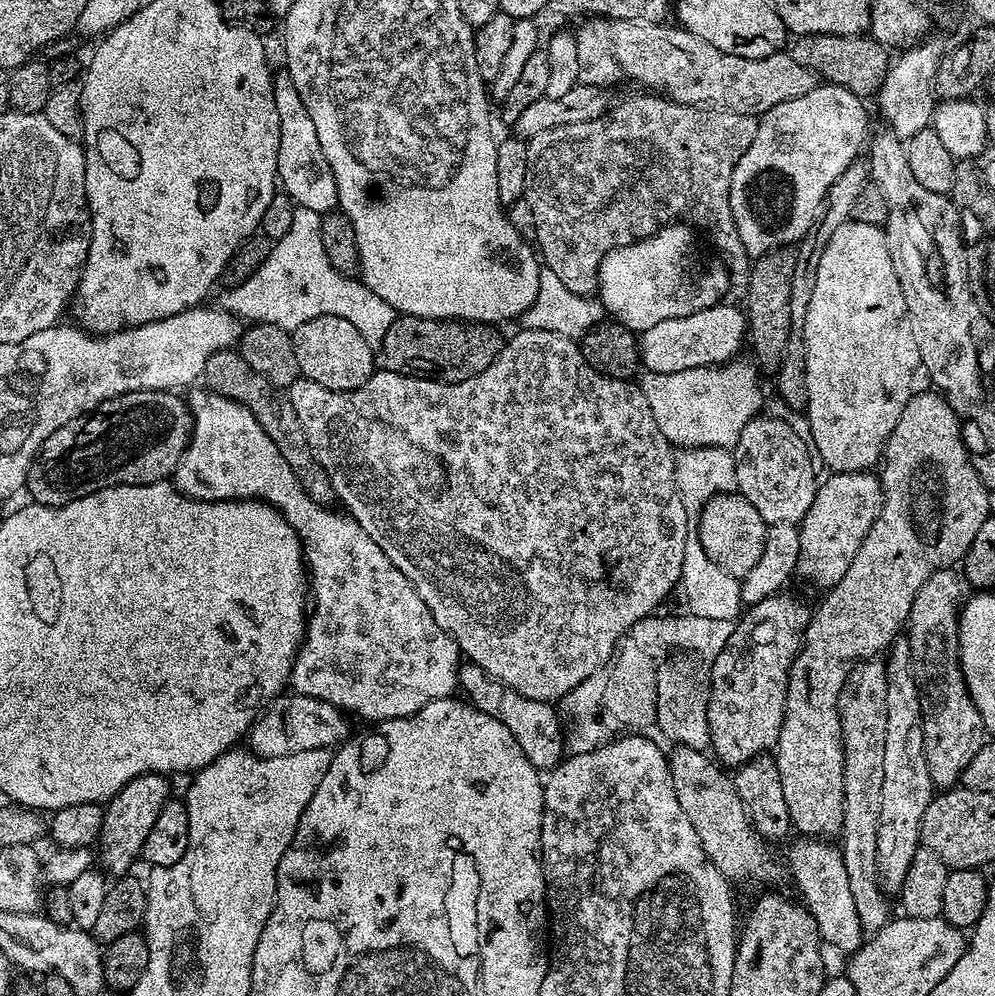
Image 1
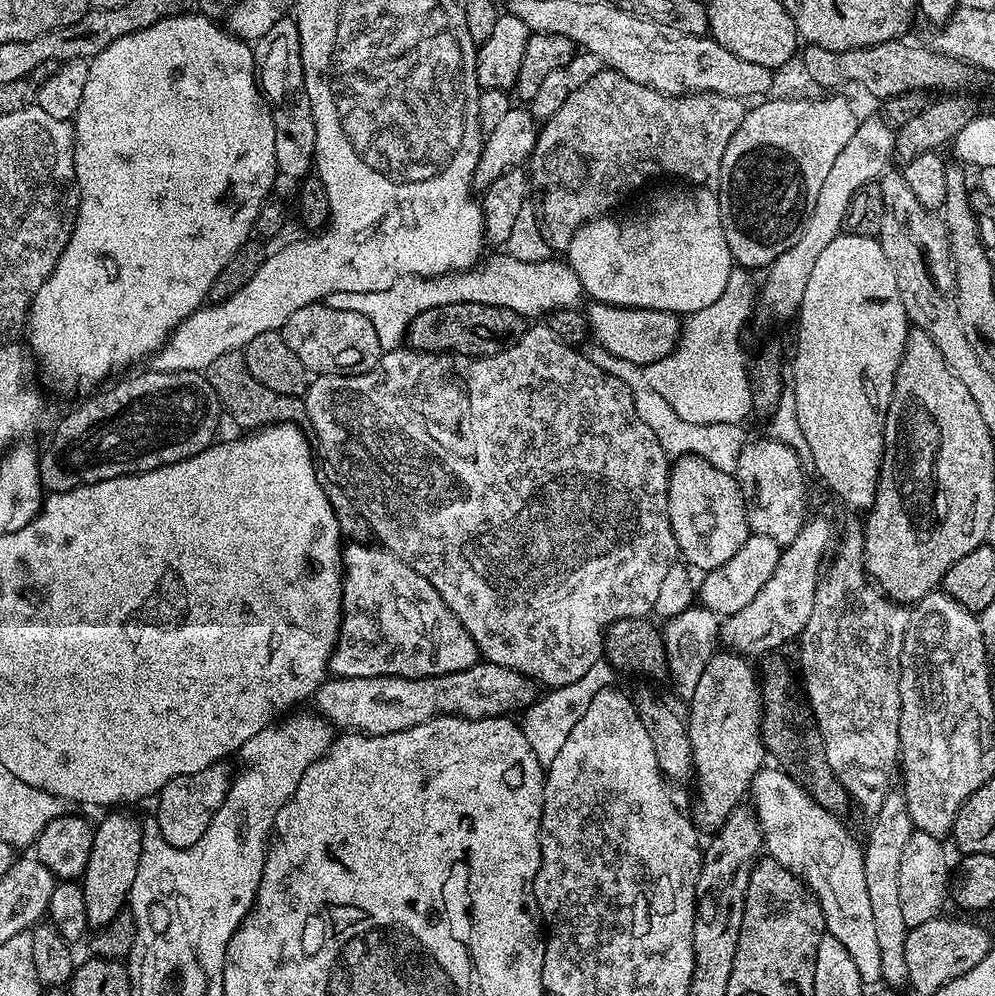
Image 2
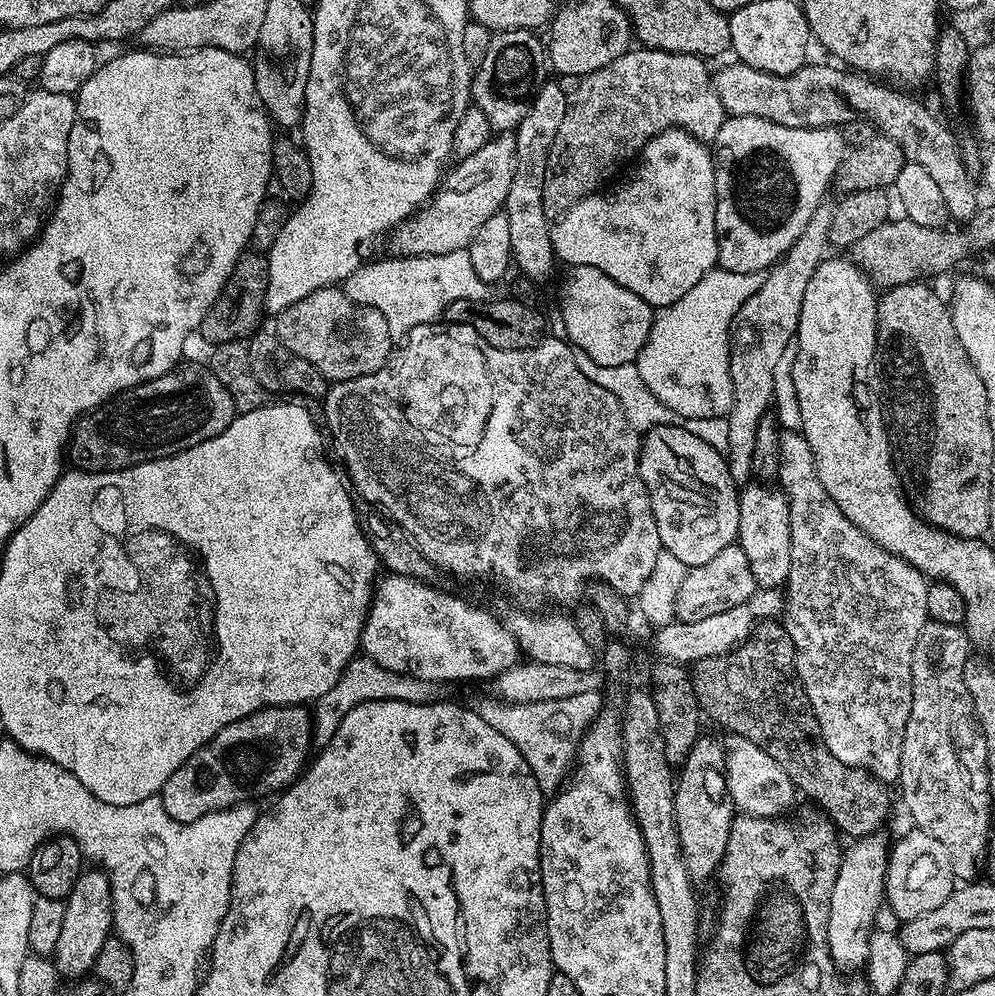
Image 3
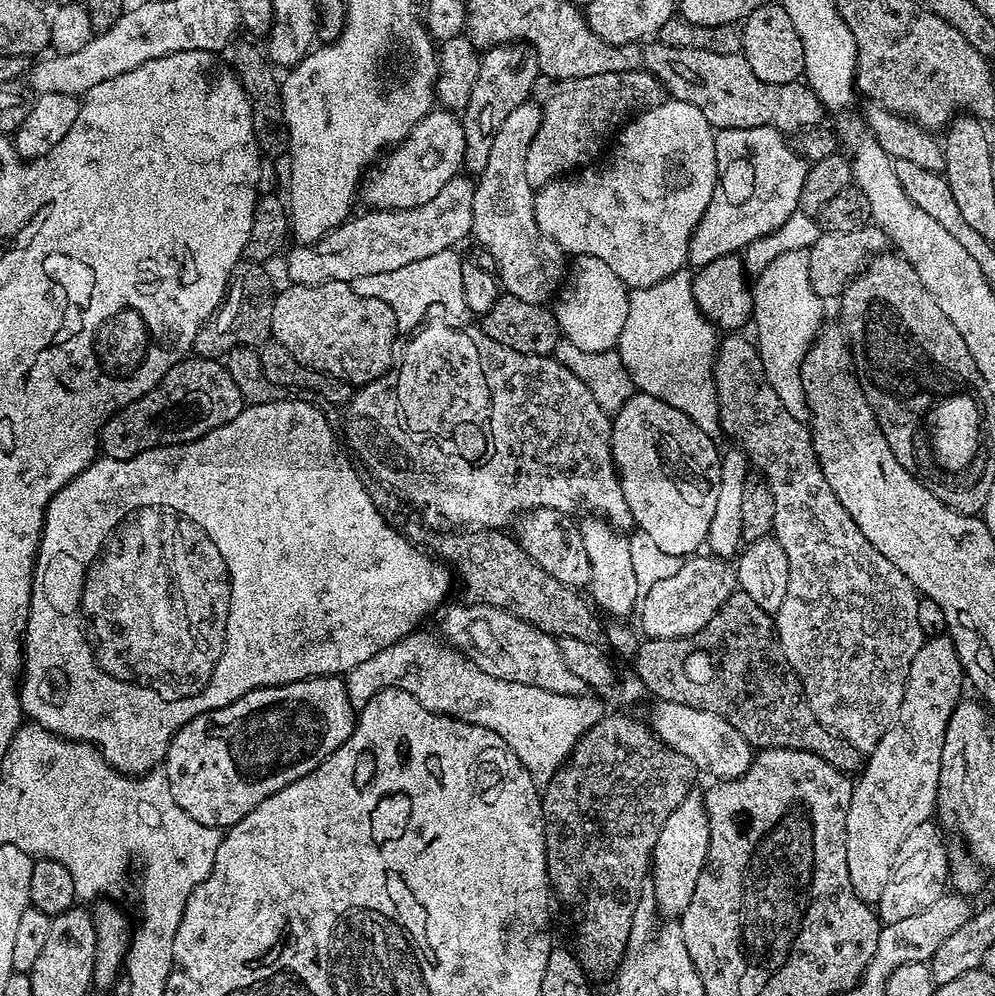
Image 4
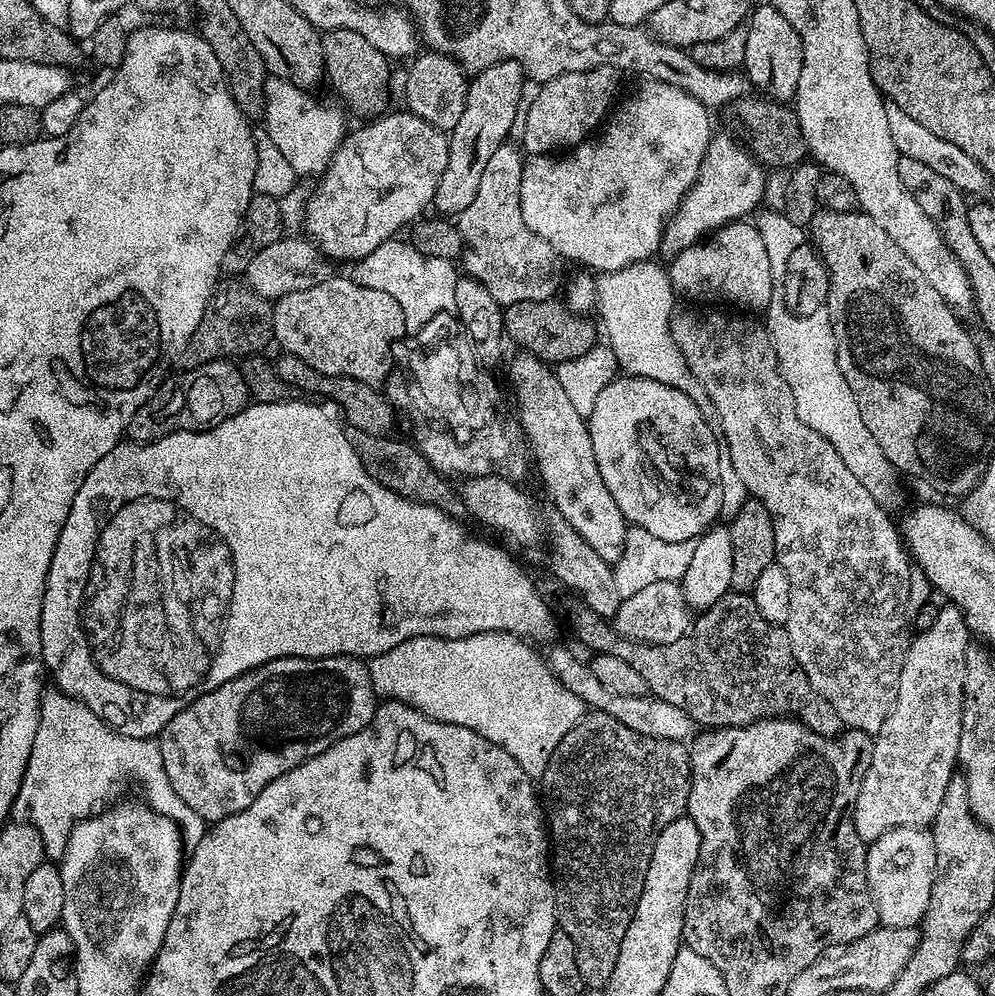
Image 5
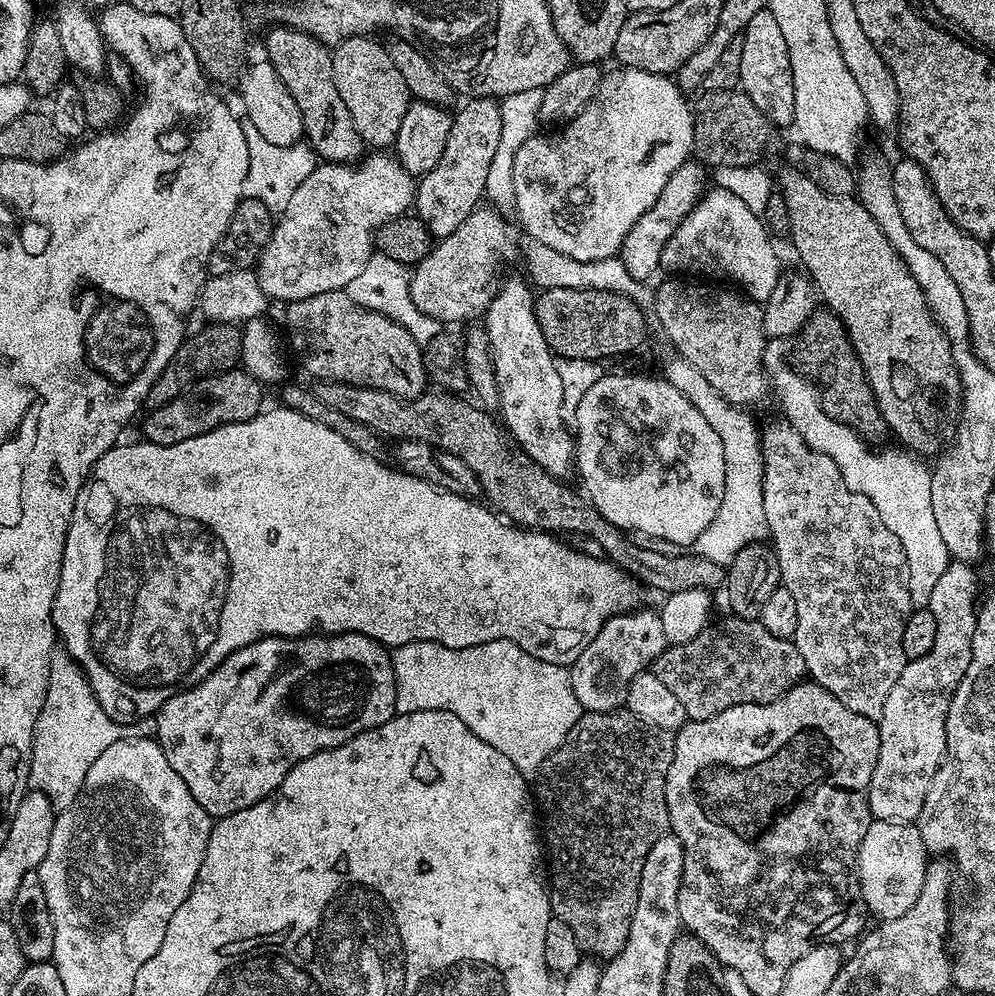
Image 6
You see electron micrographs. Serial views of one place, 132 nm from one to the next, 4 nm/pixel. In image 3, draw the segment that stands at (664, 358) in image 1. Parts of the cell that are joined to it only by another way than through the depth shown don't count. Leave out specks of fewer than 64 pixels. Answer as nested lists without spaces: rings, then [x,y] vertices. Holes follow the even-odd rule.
[[[572,266],[567,269],[568,277],[560,288],[560,320],[564,323],[563,335],[577,353],[590,357],[598,366],[622,366],[635,361],[650,334],[654,309],[638,294],[630,294],[626,286],[618,286],[614,278],[602,274],[594,266]]]

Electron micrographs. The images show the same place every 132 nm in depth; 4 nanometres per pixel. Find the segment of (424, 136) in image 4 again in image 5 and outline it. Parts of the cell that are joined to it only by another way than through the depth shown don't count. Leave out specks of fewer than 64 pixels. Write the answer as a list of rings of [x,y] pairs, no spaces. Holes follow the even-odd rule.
[[[388,110],[379,118],[369,119],[361,128],[356,128],[345,135],[344,141],[336,153],[324,175],[319,177],[316,189],[304,208],[304,224],[308,227],[307,235],[311,237],[317,248],[328,257],[329,261],[360,260],[370,250],[378,250],[382,242],[393,239],[399,228],[419,221],[424,211],[430,208],[434,194],[438,190],[438,182],[442,178],[442,170],[446,170],[448,158],[448,136],[441,128],[430,126],[413,112]]]

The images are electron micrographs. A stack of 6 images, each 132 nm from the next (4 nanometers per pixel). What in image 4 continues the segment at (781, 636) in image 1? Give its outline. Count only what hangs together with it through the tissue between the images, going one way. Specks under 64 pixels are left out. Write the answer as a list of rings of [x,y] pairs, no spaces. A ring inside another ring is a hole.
[[[693,790],[682,802],[678,802],[678,810],[662,822],[662,834],[658,834],[658,842],[652,851],[650,883],[654,888],[659,911],[668,918],[679,918],[690,906],[690,898],[694,898],[694,886],[698,886],[698,874],[702,874],[702,866],[708,860],[710,850],[710,822],[703,795]]]

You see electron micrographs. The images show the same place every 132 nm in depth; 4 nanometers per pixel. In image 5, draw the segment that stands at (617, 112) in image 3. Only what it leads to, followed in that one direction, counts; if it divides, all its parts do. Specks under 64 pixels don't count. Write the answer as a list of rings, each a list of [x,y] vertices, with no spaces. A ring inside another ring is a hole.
[[[607,64],[594,66],[594,70],[562,74],[553,80],[543,81],[535,89],[530,110],[526,110],[522,117],[523,151],[529,157],[560,154],[587,140],[605,123],[610,109],[617,103],[616,91],[620,88],[620,79],[620,69]]]

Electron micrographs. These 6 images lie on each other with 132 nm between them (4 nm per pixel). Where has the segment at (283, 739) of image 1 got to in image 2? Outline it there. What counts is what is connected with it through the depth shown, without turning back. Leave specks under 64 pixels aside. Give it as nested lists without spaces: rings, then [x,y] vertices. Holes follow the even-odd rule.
[[[480,660],[466,670],[454,670],[454,674],[438,674],[426,678],[328,678],[316,691],[314,703],[315,711],[333,729],[381,736],[418,726],[436,716],[482,718],[507,715],[511,713],[510,710],[527,708],[537,698],[538,686],[528,676],[510,670],[509,667]]]

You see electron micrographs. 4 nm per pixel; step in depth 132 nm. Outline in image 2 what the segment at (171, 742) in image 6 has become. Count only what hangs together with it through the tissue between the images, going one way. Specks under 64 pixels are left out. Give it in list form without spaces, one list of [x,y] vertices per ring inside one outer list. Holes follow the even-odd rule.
[[[221,762],[206,770],[198,770],[198,774],[186,774],[182,778],[174,778],[166,782],[166,786],[155,797],[156,813],[154,819],[160,837],[175,848],[189,848],[206,834],[206,826],[214,818],[214,814],[222,806],[228,793],[230,783],[229,765]]]

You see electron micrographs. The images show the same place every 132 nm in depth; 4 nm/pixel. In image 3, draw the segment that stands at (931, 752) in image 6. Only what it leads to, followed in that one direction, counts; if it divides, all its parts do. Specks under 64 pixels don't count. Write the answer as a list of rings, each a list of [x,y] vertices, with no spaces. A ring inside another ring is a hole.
[[[880,834],[862,836],[851,841],[849,848],[843,849],[840,858],[840,869],[838,878],[834,882],[834,890],[830,894],[830,918],[826,922],[826,938],[828,949],[832,955],[834,966],[844,974],[852,974],[857,971],[856,967],[863,965],[868,958],[868,937],[871,935],[872,926],[876,911],[880,904],[885,903],[884,895],[884,874],[888,868],[888,853],[890,851],[889,841],[884,841]]]

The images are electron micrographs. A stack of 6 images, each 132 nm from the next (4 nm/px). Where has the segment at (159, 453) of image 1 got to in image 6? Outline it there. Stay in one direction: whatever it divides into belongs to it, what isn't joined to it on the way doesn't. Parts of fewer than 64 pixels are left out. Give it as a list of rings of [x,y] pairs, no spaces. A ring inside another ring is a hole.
[[[240,366],[231,368],[229,372],[203,377],[195,381],[191,388],[178,394],[174,402],[166,402],[166,406],[147,413],[149,416],[144,420],[143,439],[149,444],[186,442],[186,438],[201,436],[215,428],[246,422],[260,415],[265,407],[263,391],[265,392],[265,389],[260,381]]]

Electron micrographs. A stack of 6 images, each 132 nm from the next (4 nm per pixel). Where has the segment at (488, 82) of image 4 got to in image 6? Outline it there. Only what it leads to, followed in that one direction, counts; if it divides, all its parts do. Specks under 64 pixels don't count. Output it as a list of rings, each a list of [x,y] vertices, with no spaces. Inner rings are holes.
[[[477,96],[464,102],[452,118],[450,138],[446,138],[446,150],[438,158],[438,166],[419,177],[414,197],[415,215],[428,227],[433,238],[454,234],[462,222],[481,203],[486,186],[486,174],[490,174],[490,161],[498,150],[502,135],[502,110],[491,96]]]

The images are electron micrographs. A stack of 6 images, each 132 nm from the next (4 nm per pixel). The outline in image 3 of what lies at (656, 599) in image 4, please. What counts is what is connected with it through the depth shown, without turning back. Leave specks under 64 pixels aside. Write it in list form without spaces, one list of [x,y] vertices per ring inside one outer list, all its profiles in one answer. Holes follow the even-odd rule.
[[[739,543],[731,544],[715,558],[710,558],[710,562],[697,568],[689,568],[686,578],[682,578],[682,586],[678,586],[676,620],[702,622],[702,618],[710,618],[710,614],[722,614],[722,610],[742,606],[742,602],[746,602],[756,591],[758,585],[753,571],[750,570],[746,550],[742,550]]]

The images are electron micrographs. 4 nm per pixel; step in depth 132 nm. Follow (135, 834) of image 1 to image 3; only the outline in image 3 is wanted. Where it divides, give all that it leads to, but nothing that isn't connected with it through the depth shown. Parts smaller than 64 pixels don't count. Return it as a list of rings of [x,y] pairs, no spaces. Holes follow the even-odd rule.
[[[84,870],[74,882],[74,890],[64,901],[66,919],[54,953],[56,969],[64,978],[84,978],[93,971],[102,944],[113,935],[112,883],[103,870]],[[92,871],[92,872],[88,872]],[[72,976],[72,977],[68,977]]]

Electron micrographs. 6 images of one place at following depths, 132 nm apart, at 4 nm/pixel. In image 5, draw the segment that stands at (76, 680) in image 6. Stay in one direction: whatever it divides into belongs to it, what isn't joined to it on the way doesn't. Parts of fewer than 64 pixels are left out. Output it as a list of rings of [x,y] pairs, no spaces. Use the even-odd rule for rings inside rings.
[[[55,686],[45,687],[44,695],[40,697],[40,717],[38,730],[34,734],[34,746],[30,746],[30,758],[24,767],[22,786],[12,804],[15,819],[33,824],[38,830],[45,857],[52,862],[59,861],[66,850],[72,827],[97,810],[103,809],[109,802],[115,801],[120,787],[128,779],[140,784],[144,791],[142,800],[147,807],[170,818],[180,827],[180,837],[184,839],[185,845],[195,846],[204,837],[206,822],[198,814],[194,814],[194,810],[190,810],[190,806],[186,806],[186,802],[182,802],[178,794],[174,794],[174,786],[170,786],[170,778],[166,778],[166,766],[162,766],[162,750],[155,739],[123,736],[121,732],[114,731],[103,720],[98,719],[80,700],[67,696]]]

